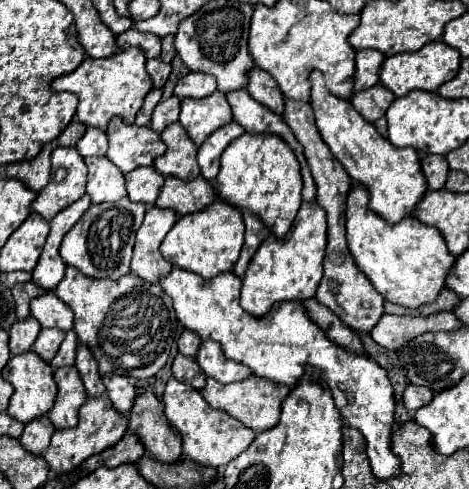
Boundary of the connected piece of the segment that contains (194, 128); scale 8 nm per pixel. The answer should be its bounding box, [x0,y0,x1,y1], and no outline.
[180,91,232,145]

